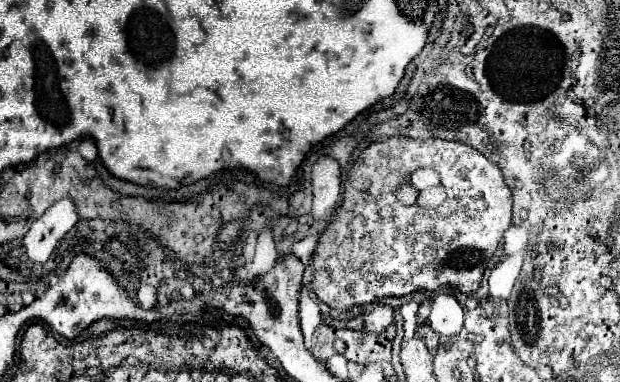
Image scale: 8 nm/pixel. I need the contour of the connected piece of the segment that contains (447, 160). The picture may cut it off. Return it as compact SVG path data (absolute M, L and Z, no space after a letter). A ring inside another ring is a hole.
M385 137L375 141L361 151L347 171L343 181L343 203L335 209L319 235L311 257L311 265L315 267L311 289L329 307L341 311L351 309L353 305L373 303L389 295L401 297L423 289L435 291L439 287L451 287L453 291L475 293L481 285L487 263L503 239L503 233L511 227L511 205L513 195L503 181L501 169L473 147L439 137ZM419 167L435 169L434 174L412 174L410 177L410 183L419 191L416 201L419 207L401 205L395 197L395 189L405 181L405 175Z

